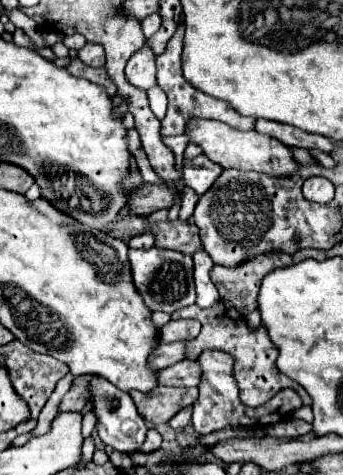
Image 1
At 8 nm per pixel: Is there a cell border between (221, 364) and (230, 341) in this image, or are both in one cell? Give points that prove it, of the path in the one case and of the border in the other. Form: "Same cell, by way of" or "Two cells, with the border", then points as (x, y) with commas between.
Two cells, with the border (196, 360), (200, 352), (203, 352), (205, 349), (224, 351), (231, 355), (234, 359), (233, 379), (237, 382), (240, 400), (245, 405), (257, 406)

